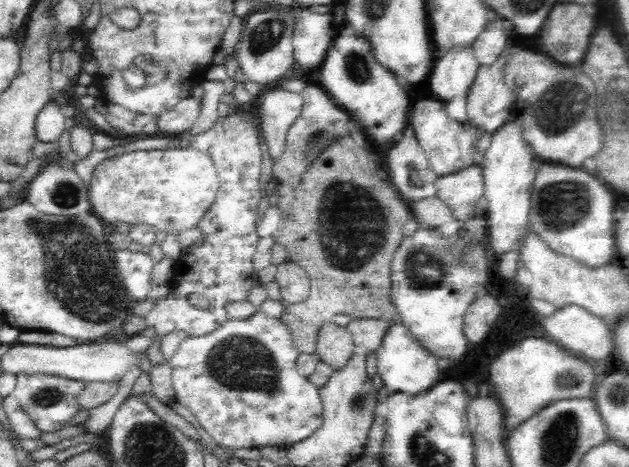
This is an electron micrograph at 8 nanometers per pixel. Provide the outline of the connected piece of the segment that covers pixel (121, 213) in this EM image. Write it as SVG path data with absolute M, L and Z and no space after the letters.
M168 148L168 150L138 150L115 156L100 162L94 168L90 185L92 211L101 221L114 229L119 222L148 224L168 235L197 228L198 220L206 214L219 189L217 170L210 156L192 148Z

